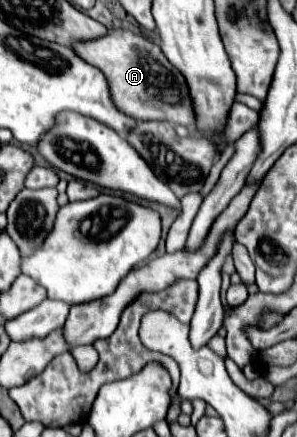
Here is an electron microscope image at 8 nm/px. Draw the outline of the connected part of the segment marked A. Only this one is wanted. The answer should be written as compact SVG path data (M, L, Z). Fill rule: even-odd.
M111 29L109 35L105 33L93 41L77 41L71 45L71 49L85 63L91 63L105 75L111 101L121 113L137 121L157 119L193 127L191 97L185 77L167 61L159 45L149 41L145 35L133 33L131 29Z

